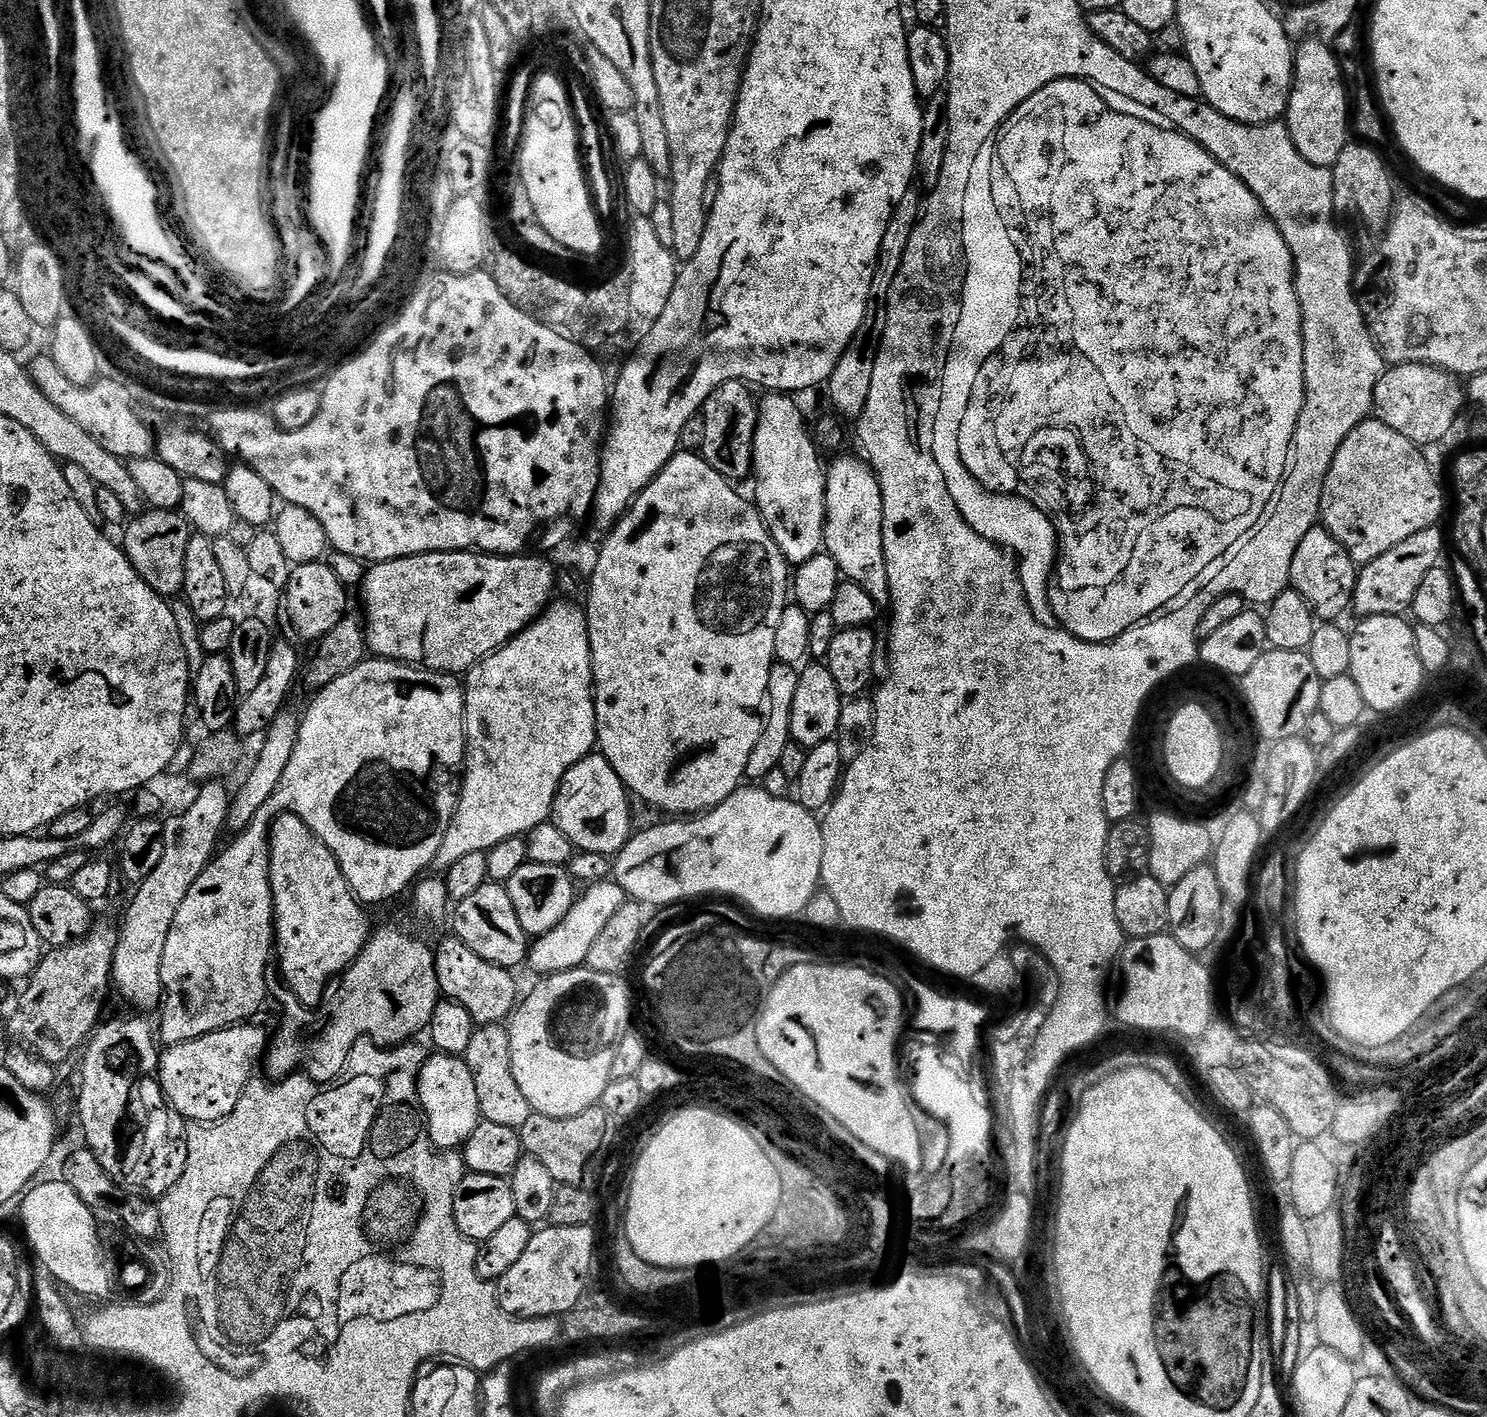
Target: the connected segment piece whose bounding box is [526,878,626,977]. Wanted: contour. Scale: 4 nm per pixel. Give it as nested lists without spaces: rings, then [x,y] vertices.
[[[607,878],[599,883],[589,883],[577,895],[566,918],[562,918],[562,922],[558,922],[558,926],[554,926],[554,930],[550,930],[545,936],[537,936],[531,941],[527,967],[530,966],[534,971],[540,972],[541,977],[553,976],[559,972],[568,972],[571,968],[581,967],[587,961],[590,946],[594,946],[598,934],[606,930],[606,922],[610,922],[610,918],[614,918],[614,914],[618,914],[618,910],[625,903],[625,892],[614,879]]]

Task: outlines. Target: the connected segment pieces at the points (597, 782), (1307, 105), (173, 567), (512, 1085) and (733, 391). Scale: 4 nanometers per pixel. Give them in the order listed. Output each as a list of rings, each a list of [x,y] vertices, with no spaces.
[[[593,754],[577,760],[565,774],[552,803],[551,823],[555,824],[580,852],[615,857],[634,835],[630,793],[605,756]]]
[[[1320,38],[1301,39],[1295,45],[1286,123],[1299,154],[1314,166],[1331,169],[1350,142],[1350,88],[1341,61],[1327,47]]]
[[[149,509],[139,513],[124,532],[122,547],[128,560],[138,570],[138,574],[160,596],[178,596],[185,584],[185,556],[191,525],[179,511],[158,511]]]
[[[503,1023],[477,1027],[474,1038],[470,1038],[466,1059],[470,1074],[474,1074],[481,1117],[490,1122],[498,1122],[502,1126],[520,1129],[534,1113],[522,1090],[518,1090],[518,1082],[514,1082],[510,1062],[510,1034],[507,1027]]]
[[[731,380],[715,388],[705,402],[702,415],[706,422],[706,442],[702,455],[706,463],[714,466],[718,474],[727,480],[739,482],[753,475],[752,455],[754,454],[754,434],[756,433],[757,397],[752,397],[753,389],[742,380]]]

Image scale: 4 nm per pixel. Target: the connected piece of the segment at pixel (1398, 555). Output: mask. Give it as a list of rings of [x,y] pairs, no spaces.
[[[1439,527],[1418,530],[1418,534],[1410,534],[1406,542],[1398,542],[1397,546],[1391,547],[1386,554],[1380,555],[1374,562],[1363,565],[1356,578],[1351,611],[1357,612],[1357,617],[1360,618],[1365,616],[1403,617],[1412,607],[1414,594],[1418,594],[1418,586],[1422,578],[1426,578],[1426,574],[1430,574],[1430,570],[1434,570],[1441,563],[1440,556],[1444,552],[1444,538],[1440,531]]]

